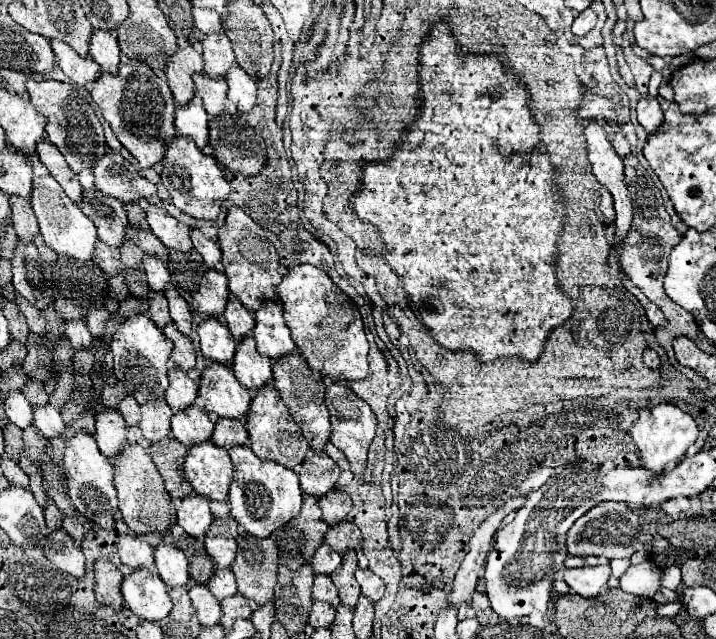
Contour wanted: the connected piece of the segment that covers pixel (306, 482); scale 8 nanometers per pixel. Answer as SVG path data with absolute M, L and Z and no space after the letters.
M309 448L301 464L299 478L301 490L319 498L335 488L335 482L339 478L339 466L329 458L327 452L315 452Z

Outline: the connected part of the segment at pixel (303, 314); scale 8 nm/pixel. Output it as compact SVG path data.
M313 264L291 266L275 292L283 304L283 318L293 342L313 370L341 380L363 380L367 376L369 344L359 310L353 300L333 284L327 272Z

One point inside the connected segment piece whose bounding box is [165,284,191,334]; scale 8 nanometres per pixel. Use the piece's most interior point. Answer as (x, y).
(178, 308)

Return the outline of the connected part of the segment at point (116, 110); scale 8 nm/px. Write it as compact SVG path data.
M123 60L115 76L101 72L99 78L89 86L89 92L103 110L103 116L117 140L137 158L141 168L149 168L163 160L163 142L175 138L175 102L163 76L157 76L139 60Z

